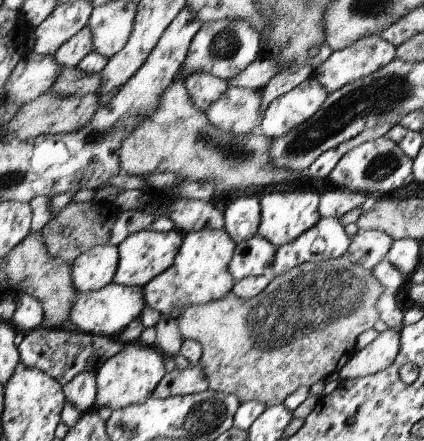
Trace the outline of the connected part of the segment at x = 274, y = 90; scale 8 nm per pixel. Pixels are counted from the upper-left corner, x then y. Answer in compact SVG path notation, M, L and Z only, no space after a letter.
M306 64L295 73L290 73L289 71L277 73L262 90L262 103L259 108L261 114L264 115L269 104L271 104L275 98L283 96L283 94L287 94L287 92L293 90L295 86L299 86L299 84L312 76L313 71L312 66Z

